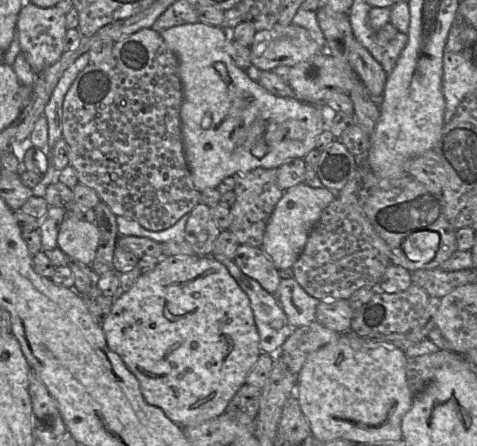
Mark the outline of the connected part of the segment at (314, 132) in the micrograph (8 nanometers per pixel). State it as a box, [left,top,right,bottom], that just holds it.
[160,22,331,192]

